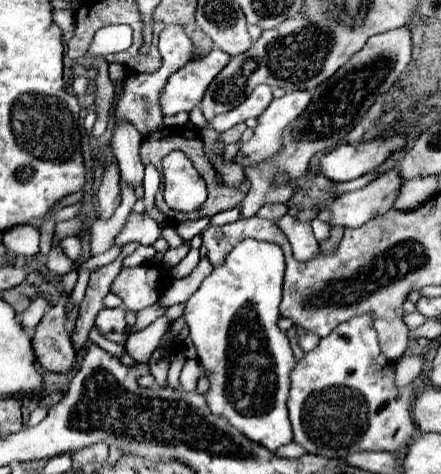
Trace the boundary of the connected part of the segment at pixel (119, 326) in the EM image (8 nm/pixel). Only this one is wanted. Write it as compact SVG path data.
M103 308L97 314L97 318L95 318L95 328L101 334L107 334L107 332L123 332L127 328L123 308Z

